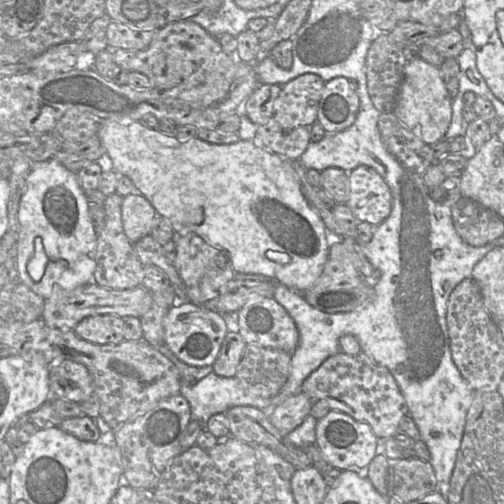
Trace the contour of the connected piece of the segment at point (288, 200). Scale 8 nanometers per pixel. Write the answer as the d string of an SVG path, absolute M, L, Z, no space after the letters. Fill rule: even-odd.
M105 119L101 121L98 131L101 143L105 147L106 155L110 158L114 171L129 177L135 188L152 204L158 215L170 221L173 230L184 236L188 233L196 233L205 235L210 241L210 245L216 249L224 251L235 272L244 274L259 274L268 277L275 282L282 284L297 292L304 292L310 288L321 275L324 265L328 259L330 248L330 234L319 216L311 209L308 201L304 197L300 184L293 168L290 166L286 158L268 152L257 147L252 140L239 140L236 143L218 145L205 142L197 137L187 141L180 141L174 136L161 133L156 129L145 127L140 121L120 120L115 121ZM287 254L291 261L283 264L279 261L281 255Z

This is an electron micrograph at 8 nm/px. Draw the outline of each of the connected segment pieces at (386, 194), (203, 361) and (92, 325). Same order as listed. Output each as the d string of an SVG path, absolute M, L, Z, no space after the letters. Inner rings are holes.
M360 165L348 173L346 205L359 220L379 225L390 214L392 195L383 177L372 167Z
M177 302L164 318L164 343L182 362L195 366L212 366L228 332L225 315L190 302Z
M112 314L89 316L81 320L73 332L94 344L119 344L124 341L124 320Z

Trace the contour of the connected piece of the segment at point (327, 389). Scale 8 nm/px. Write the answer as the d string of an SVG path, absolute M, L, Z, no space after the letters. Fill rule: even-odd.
M341 352L328 357L306 378L301 392L312 400L325 400L331 410L368 423L380 439L394 437L402 418L408 415L407 403L390 371L363 353L350 356Z

